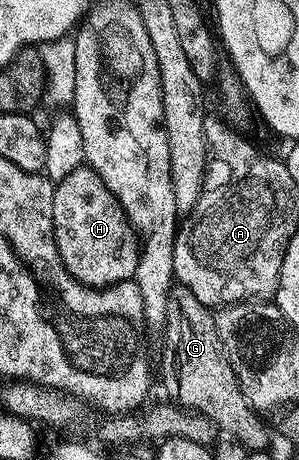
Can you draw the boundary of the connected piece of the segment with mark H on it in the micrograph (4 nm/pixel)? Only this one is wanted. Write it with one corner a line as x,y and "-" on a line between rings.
81,166
55,181
52,229
58,254
76,280
101,288
135,277
142,240
123,205
95,169

